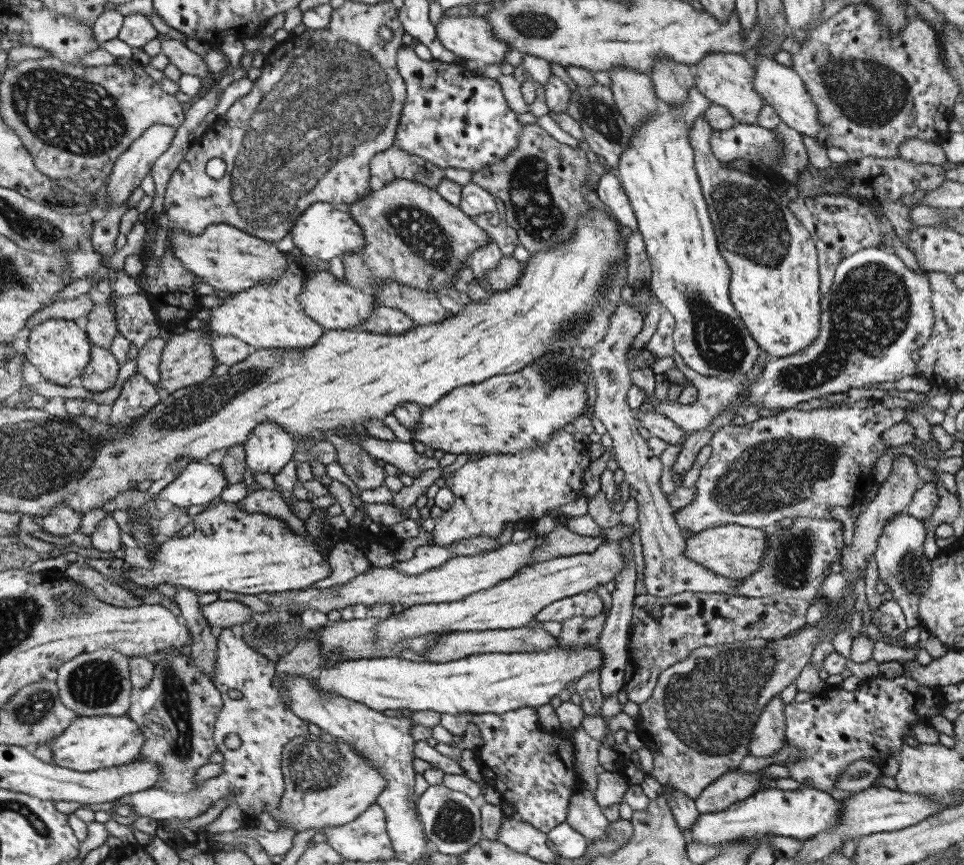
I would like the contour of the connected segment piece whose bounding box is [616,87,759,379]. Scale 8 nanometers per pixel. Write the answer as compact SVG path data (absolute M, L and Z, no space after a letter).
M693 87L687 91L682 105L668 105L663 113L655 111L648 114L638 127L632 128L629 144L621 152L616 164L616 176L621 180L621 188L643 237L645 253L651 266L651 293L662 304L663 310L670 312L674 318L671 335L673 350L691 370L703 376L731 379L752 369L753 363L757 362L759 348L743 326L737 311L733 310L728 297L731 273L723 256L719 255L717 235L711 226L707 203L704 202L694 167L688 129L709 103L710 100Z

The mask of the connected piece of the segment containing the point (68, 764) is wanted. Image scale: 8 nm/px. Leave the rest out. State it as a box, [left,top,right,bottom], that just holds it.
[52,716,145,772]

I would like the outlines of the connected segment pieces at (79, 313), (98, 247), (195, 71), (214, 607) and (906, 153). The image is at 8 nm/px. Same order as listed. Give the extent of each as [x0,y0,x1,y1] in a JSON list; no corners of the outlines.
[[25,294,95,330],[91,203,126,256],[160,37,209,78],[200,600,251,629],[897,138,947,165]]

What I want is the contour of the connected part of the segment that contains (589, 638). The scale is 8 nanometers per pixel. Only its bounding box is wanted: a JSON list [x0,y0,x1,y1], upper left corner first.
[556,613,605,649]

